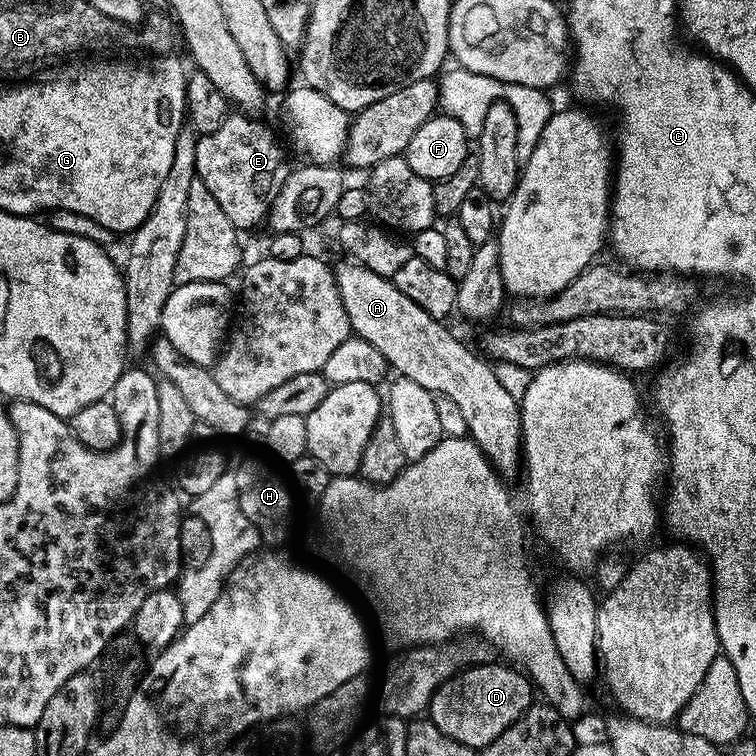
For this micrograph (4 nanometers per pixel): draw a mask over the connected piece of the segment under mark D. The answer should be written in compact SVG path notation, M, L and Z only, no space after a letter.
M477 662L457 672L432 695L432 703L426 709L432 724L438 726L442 734L473 750L485 748L498 739L534 703L531 679L507 663L488 663Z

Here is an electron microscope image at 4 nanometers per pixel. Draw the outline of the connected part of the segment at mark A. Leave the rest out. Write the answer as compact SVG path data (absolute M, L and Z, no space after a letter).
M355 262L335 265L336 282L342 304L348 315L352 332L374 346L375 350L385 356L388 367L393 373L410 378L410 382L418 382L418 386L426 386L436 396L454 398L454 403L462 409L466 418L468 436L479 445L489 464L508 478L511 472L519 473L522 468L522 437L524 430L520 425L520 406L510 396L509 391L498 382L494 367L479 351L471 352L454 333L447 323L433 318L418 306L418 302L410 302L398 286L394 286L387 276L374 274L374 270L366 270L366 266Z

